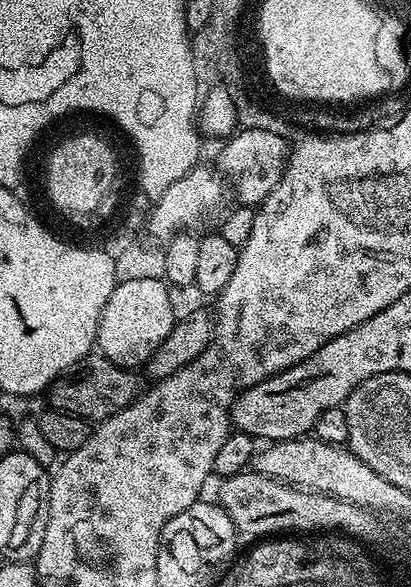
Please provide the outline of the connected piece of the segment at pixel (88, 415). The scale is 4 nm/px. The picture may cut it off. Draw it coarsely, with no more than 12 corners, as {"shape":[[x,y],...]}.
{"shape":[[92,354],[49,389],[50,407],[102,422],[140,395],[136,373]]}

